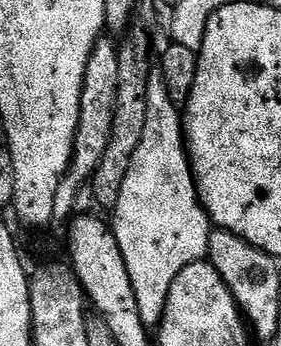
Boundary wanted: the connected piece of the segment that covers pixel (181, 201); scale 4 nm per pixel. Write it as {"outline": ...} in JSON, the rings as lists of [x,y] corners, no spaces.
{"outline":[[[162,72],[151,74],[151,106],[147,112],[145,135],[129,175],[121,186],[117,206],[119,222],[114,222],[115,238],[125,255],[129,279],[135,281],[133,295],[137,295],[137,311],[149,327],[158,326],[163,319],[169,287],[185,267],[208,256],[209,235],[213,228],[203,206],[199,203],[199,188],[191,173],[191,159],[187,156],[185,117],[171,97]]]}

